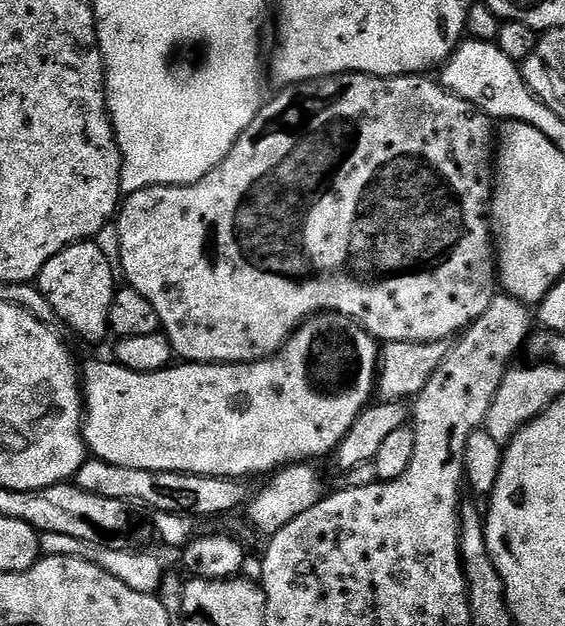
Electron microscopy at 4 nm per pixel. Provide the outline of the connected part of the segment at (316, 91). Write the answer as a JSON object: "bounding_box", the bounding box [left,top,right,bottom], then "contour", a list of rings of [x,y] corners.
{"bounding_box":[115,73,499,363],"contour":[[[346,73],[344,75],[328,75],[322,79],[310,79],[308,83],[295,83],[286,86],[270,103],[268,100],[262,106],[255,121],[251,121],[249,128],[235,141],[231,153],[227,153],[227,157],[223,157],[223,161],[219,161],[219,165],[215,165],[215,169],[211,169],[211,173],[207,173],[202,179],[191,185],[148,187],[128,192],[124,196],[119,214],[115,219],[119,231],[117,248],[121,250],[120,274],[125,275],[124,282],[128,286],[143,293],[143,297],[147,297],[147,301],[151,301],[151,305],[155,305],[155,313],[159,313],[161,331],[169,339],[169,344],[173,346],[174,356],[178,360],[191,363],[254,363],[280,351],[285,340],[309,316],[327,311],[336,311],[339,315],[345,315],[347,318],[355,320],[382,344],[394,343],[395,341],[440,343],[448,340],[450,338],[448,335],[454,334],[453,336],[456,336],[458,333],[464,332],[470,323],[474,323],[492,305],[499,291],[499,263],[495,258],[495,240],[491,234],[491,204],[495,182],[495,127],[489,116],[481,112],[478,107],[474,107],[466,99],[460,99],[458,95],[451,94],[447,88],[441,86],[436,78],[429,78],[433,77],[426,77],[424,74],[389,75],[384,79],[378,75]]]}

